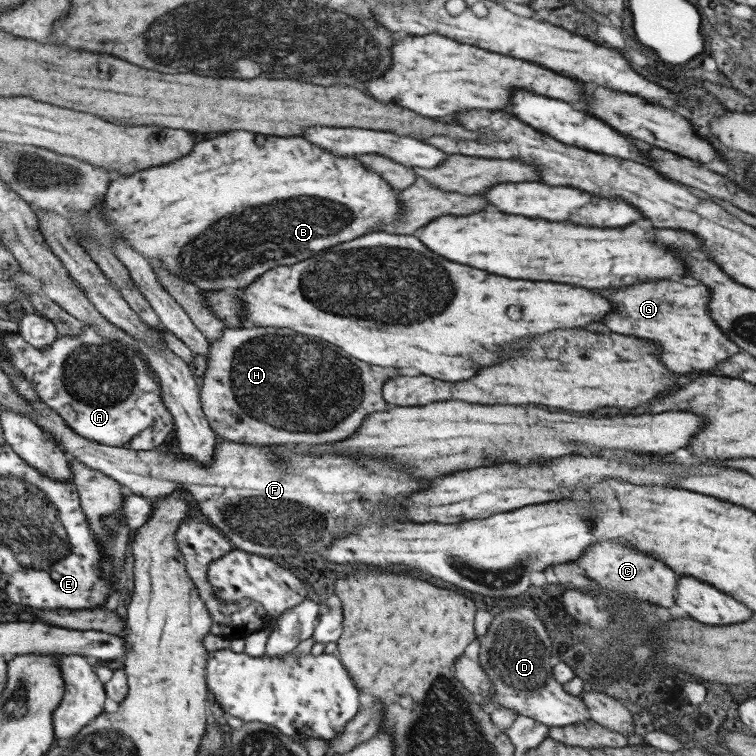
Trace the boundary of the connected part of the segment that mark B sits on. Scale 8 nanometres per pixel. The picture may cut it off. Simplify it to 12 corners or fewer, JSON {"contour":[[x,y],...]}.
{"contour":[[228,131],[74,236],[238,289],[400,215],[358,157]]}

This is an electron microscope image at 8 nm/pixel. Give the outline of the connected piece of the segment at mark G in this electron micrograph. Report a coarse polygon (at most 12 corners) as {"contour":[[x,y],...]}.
{"contour":[[654,280],[602,298],[604,329],[652,342],[678,374],[709,374],[738,346],[706,286]]}

